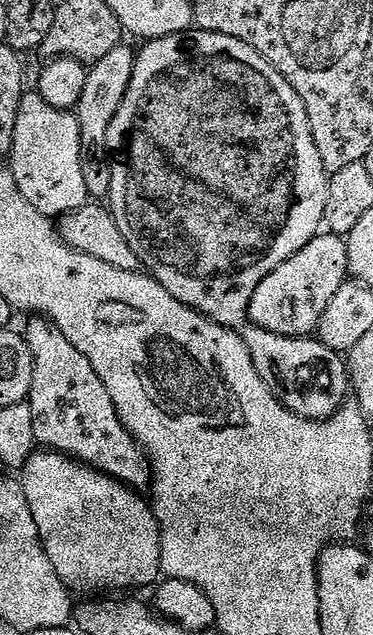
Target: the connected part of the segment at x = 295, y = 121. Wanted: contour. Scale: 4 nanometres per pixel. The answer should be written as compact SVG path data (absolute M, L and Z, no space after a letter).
M190 29L179 35L148 40L142 47L145 48L136 52L135 73L131 77L127 97L123 97L123 105L119 105L119 113L115 113L111 129L107 129L105 142L111 156L111 189L107 196L107 206L113 212L115 225L119 225L119 233L127 237L127 245L135 249L135 257L139 257L142 268L157 282L157 286L167 289L175 301L240 334L251 353L255 373L263 377L267 389L271 389L273 396L283 406L304 419L330 419L336 411L346 406L348 399L345 398L350 398L351 395L349 369L342 352L327 349L327 345L313 337L271 333L258 327L249 318L251 297L255 297L255 289L259 289L263 277L267 277L279 264L307 246L322 230L325 221L330 172L325 170L319 149L315 149L315 137L311 133L307 109L299 93L295 93L289 82L259 52L251 49L251 45L223 33Z

